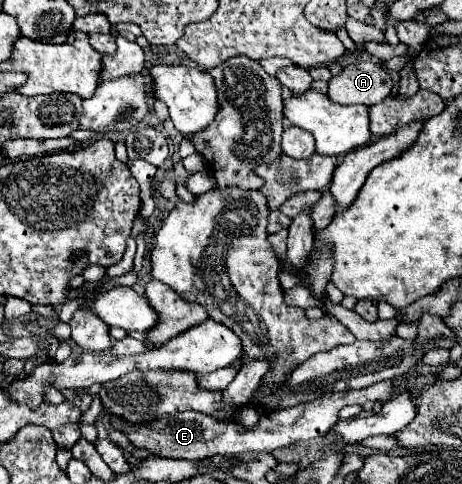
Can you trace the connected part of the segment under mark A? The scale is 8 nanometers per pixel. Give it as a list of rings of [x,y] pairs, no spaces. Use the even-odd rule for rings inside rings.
[[[354,60],[328,82],[328,98],[336,104],[366,104],[384,100],[394,88],[390,74],[372,60]]]

